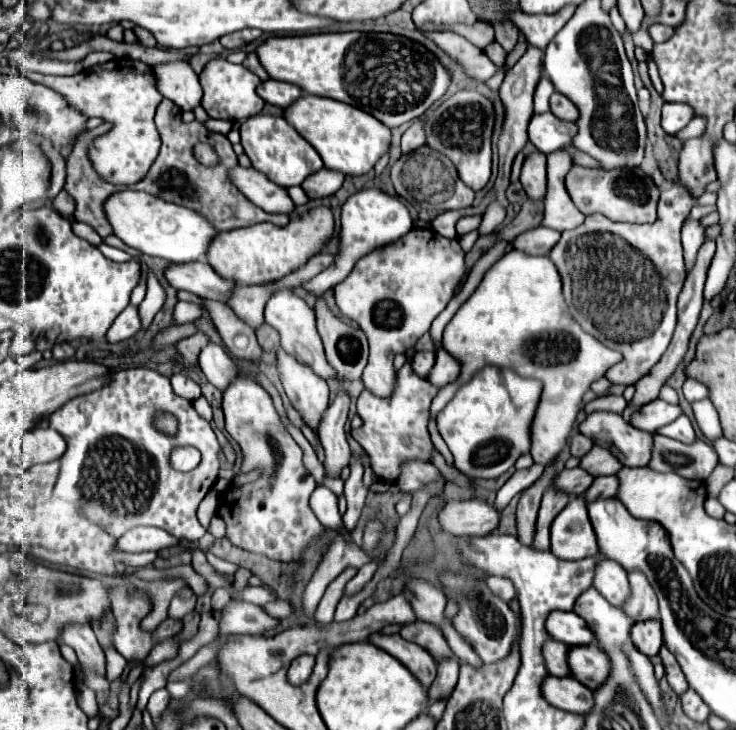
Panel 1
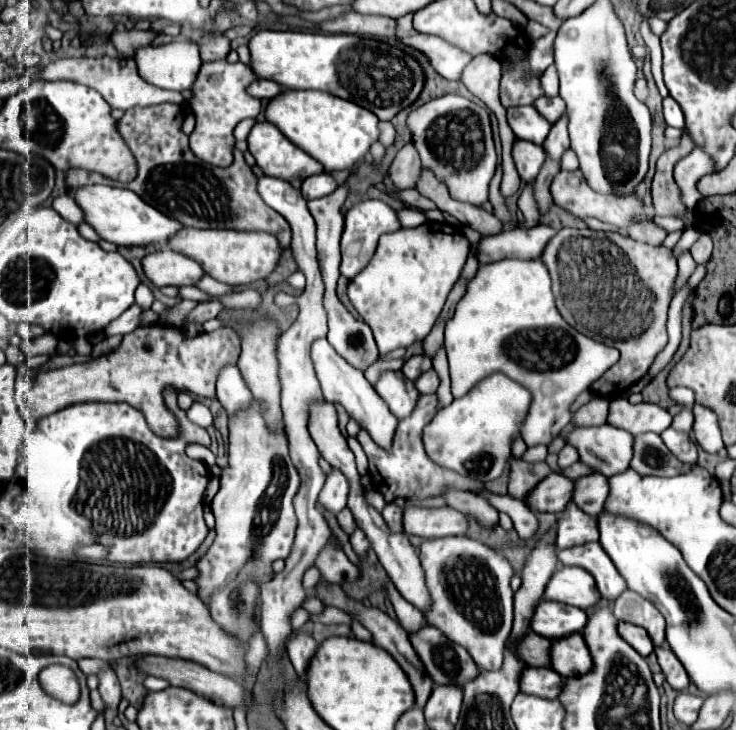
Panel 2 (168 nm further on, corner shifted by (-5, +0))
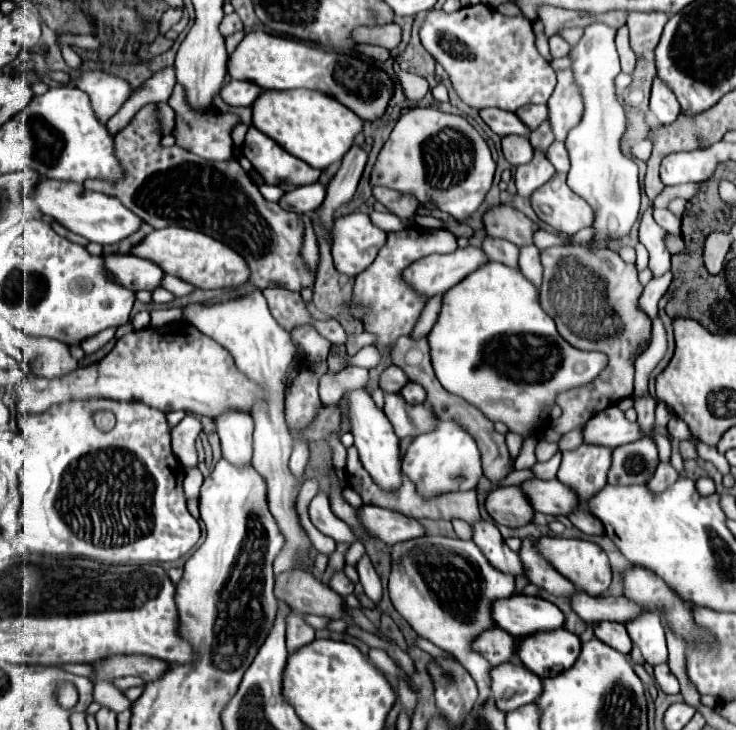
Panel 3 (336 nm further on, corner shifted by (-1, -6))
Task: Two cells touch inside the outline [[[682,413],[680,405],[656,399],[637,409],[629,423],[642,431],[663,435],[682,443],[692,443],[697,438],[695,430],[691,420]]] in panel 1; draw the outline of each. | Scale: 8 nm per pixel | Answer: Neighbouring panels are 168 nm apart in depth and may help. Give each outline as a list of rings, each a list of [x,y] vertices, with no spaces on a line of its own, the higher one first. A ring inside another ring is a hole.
[[[656,399],[647,405],[643,405],[641,409],[637,409],[631,416],[629,423],[636,429],[657,434],[660,427],[672,423],[680,415],[683,415],[682,413],[680,405]]]
[[[683,414],[672,423],[660,427],[657,434],[666,436],[669,439],[676,439],[676,441],[682,443],[692,443],[697,438],[694,431],[691,420]]]

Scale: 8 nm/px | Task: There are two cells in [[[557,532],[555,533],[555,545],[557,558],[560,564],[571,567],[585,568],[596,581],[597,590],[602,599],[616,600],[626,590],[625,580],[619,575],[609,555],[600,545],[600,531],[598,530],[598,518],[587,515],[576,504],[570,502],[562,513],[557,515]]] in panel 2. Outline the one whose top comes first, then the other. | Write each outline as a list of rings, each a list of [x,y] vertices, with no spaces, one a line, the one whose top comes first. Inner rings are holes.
[[[568,503],[556,518],[555,545],[558,550],[599,541],[598,518],[587,515],[576,504]]]
[[[600,541],[584,543],[584,546],[567,547],[556,550],[560,564],[585,568],[596,581],[602,599],[616,600],[626,590],[625,580],[619,575],[609,555],[603,550]]]

